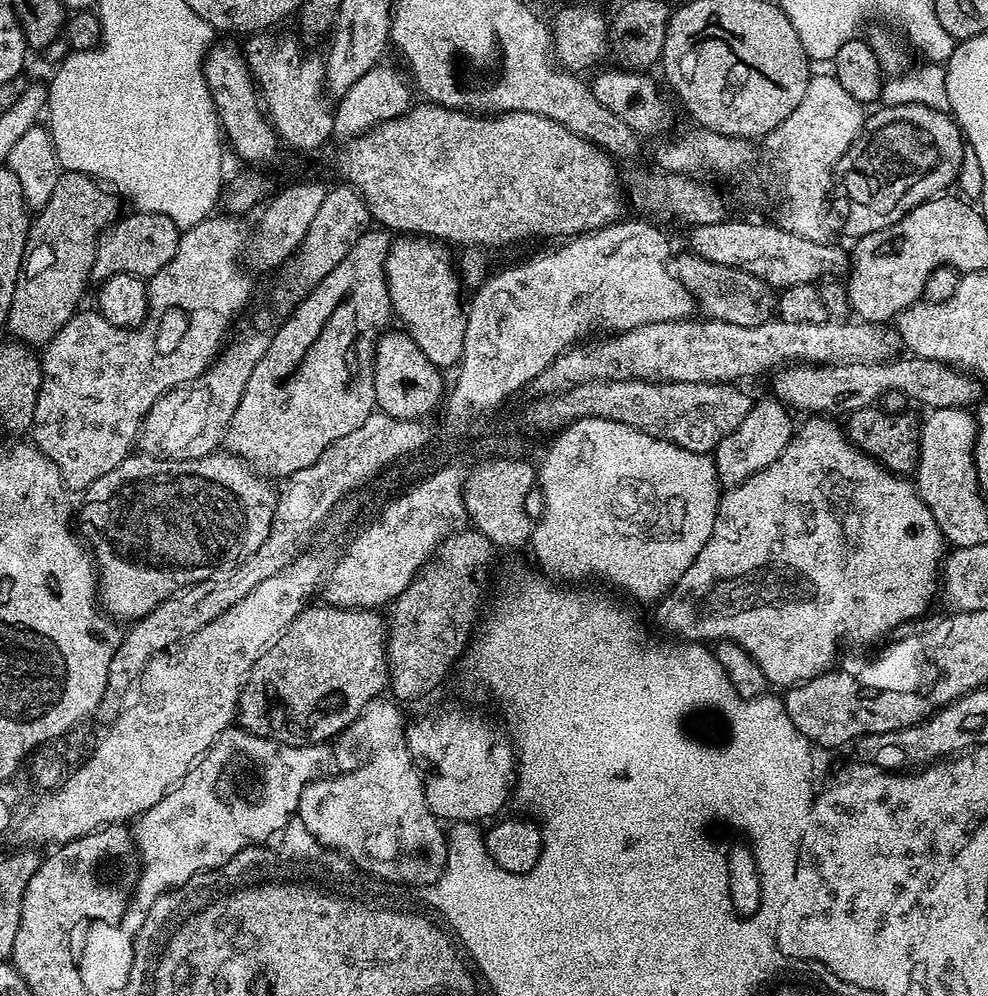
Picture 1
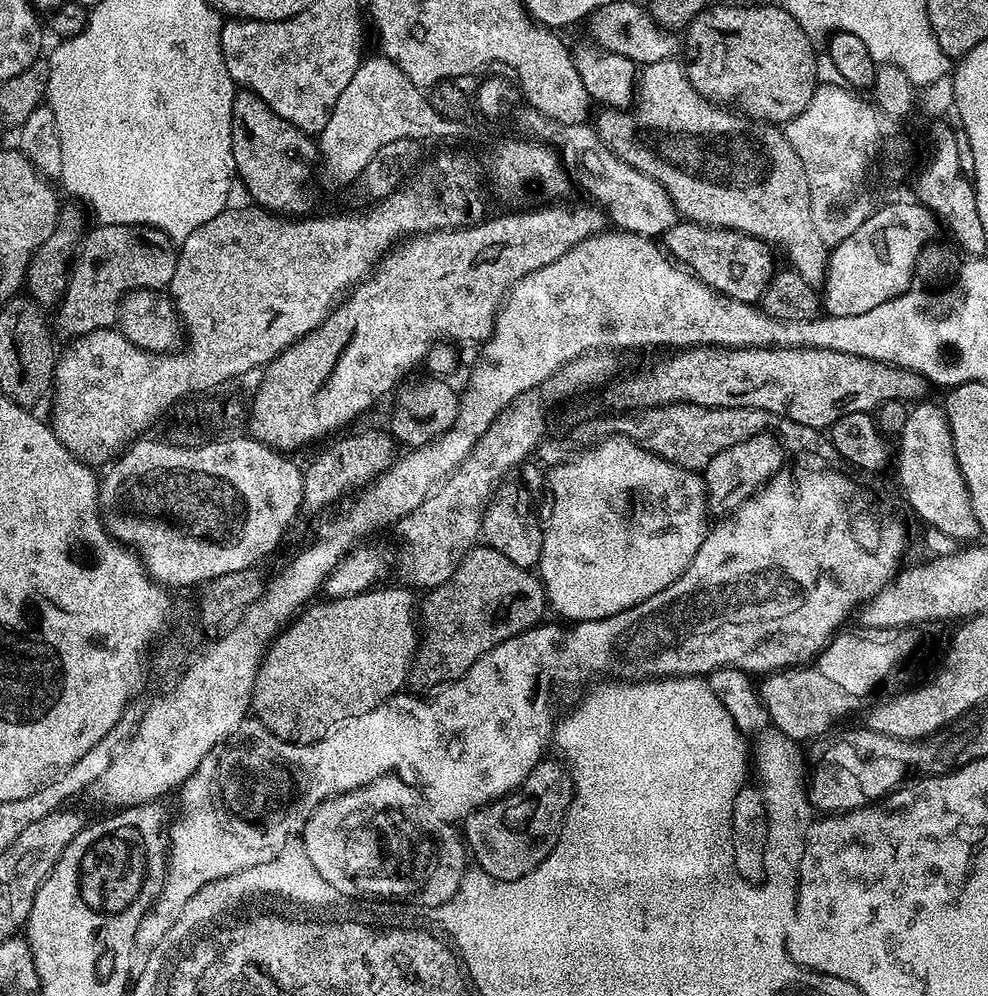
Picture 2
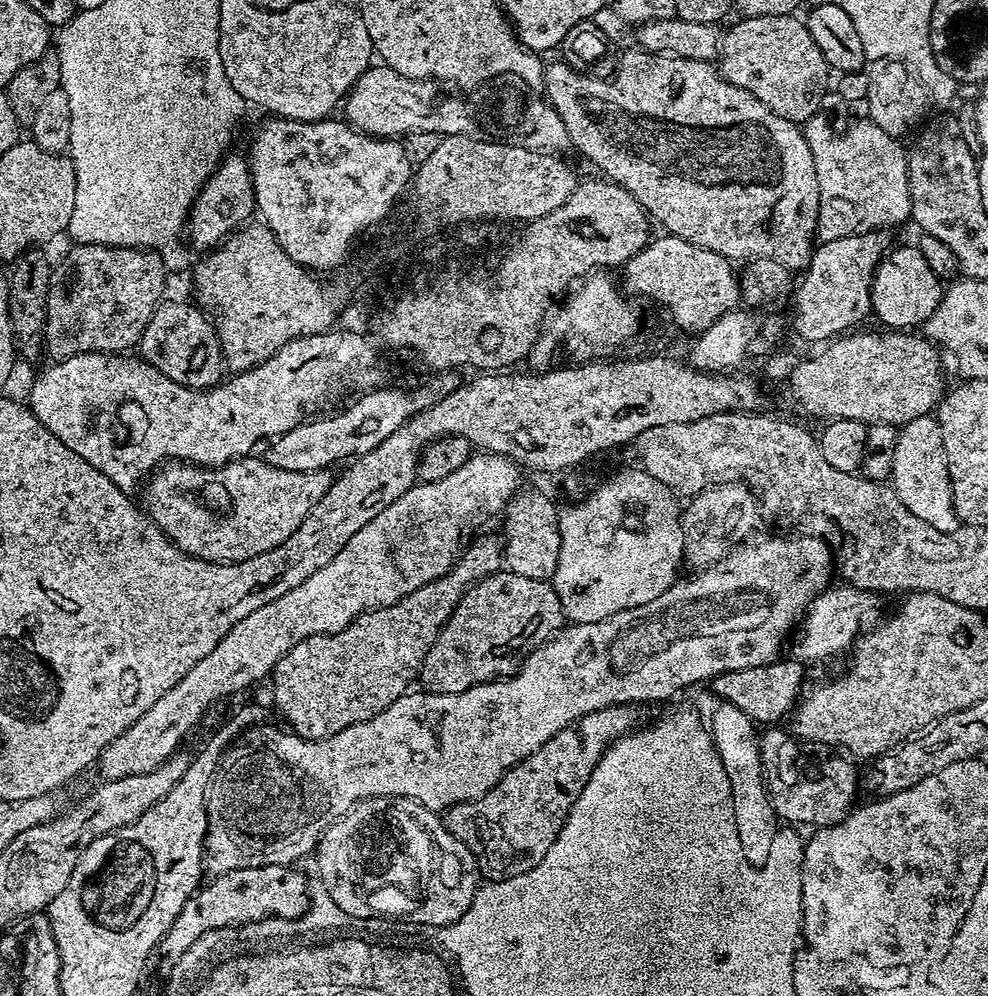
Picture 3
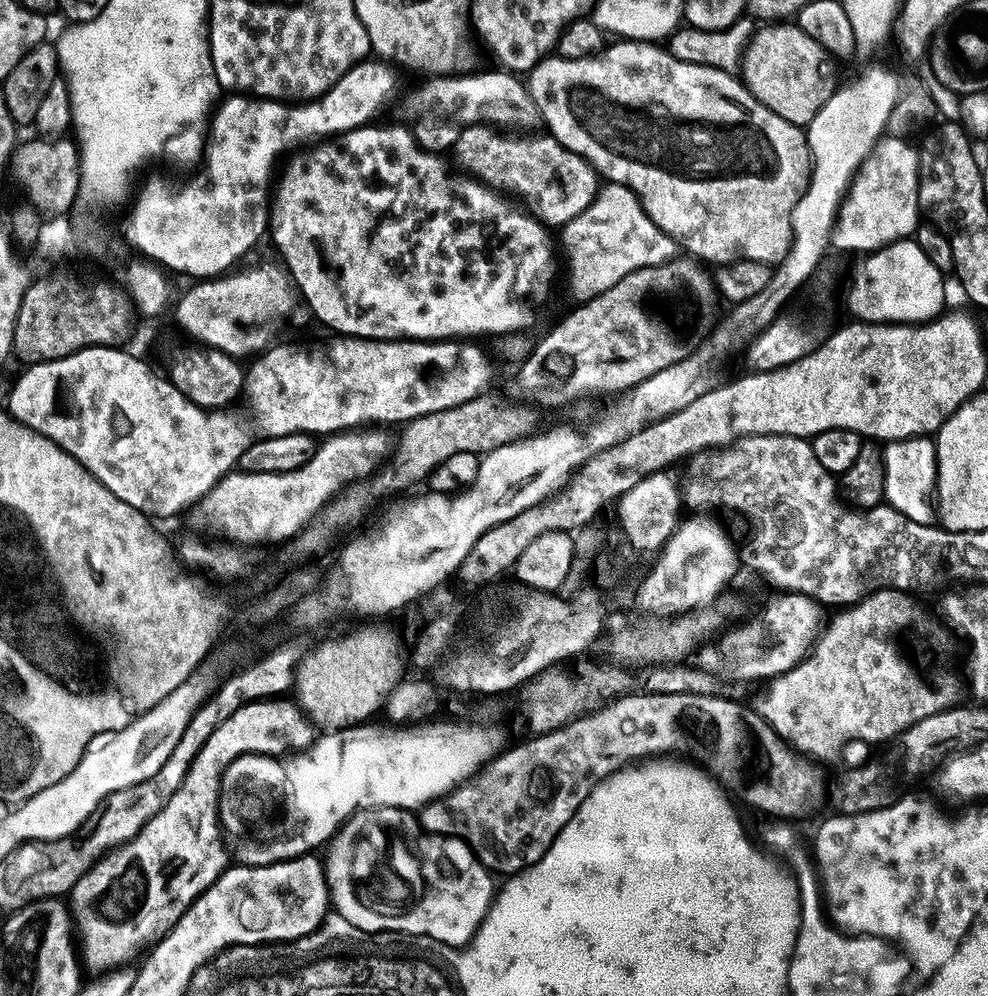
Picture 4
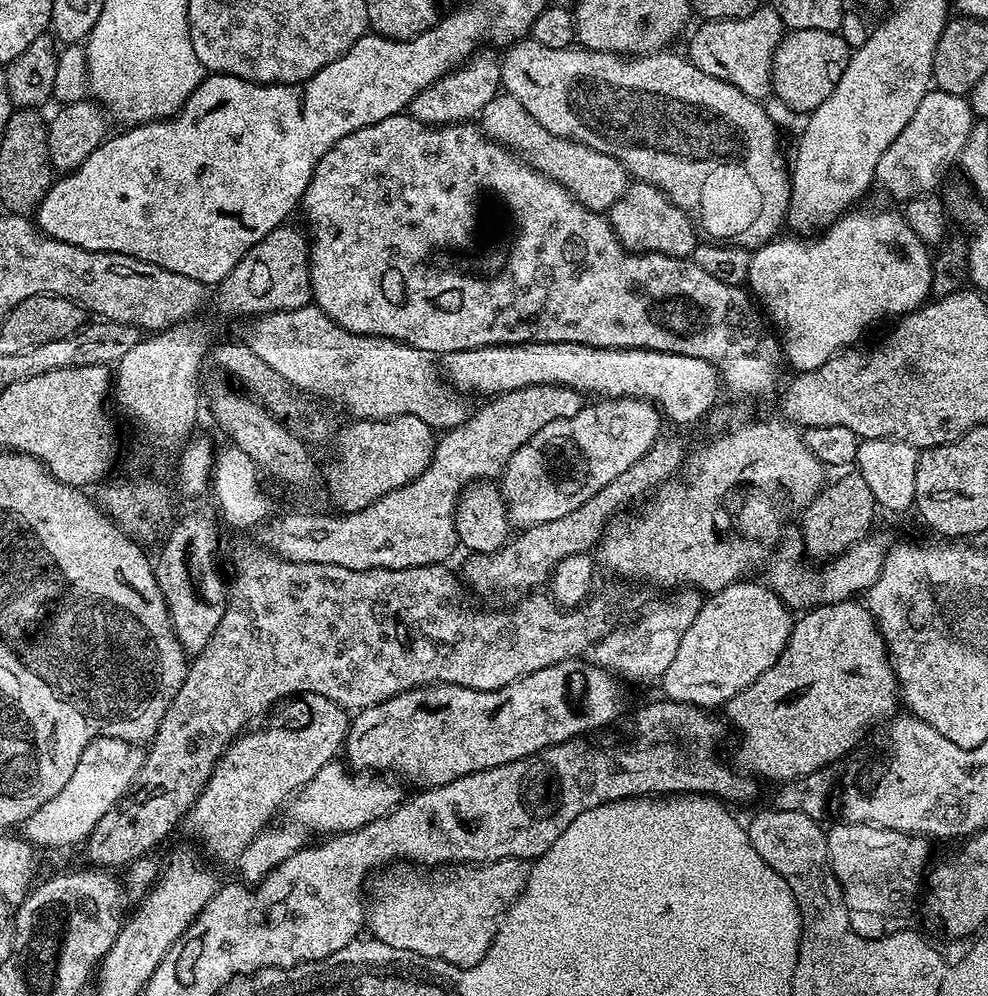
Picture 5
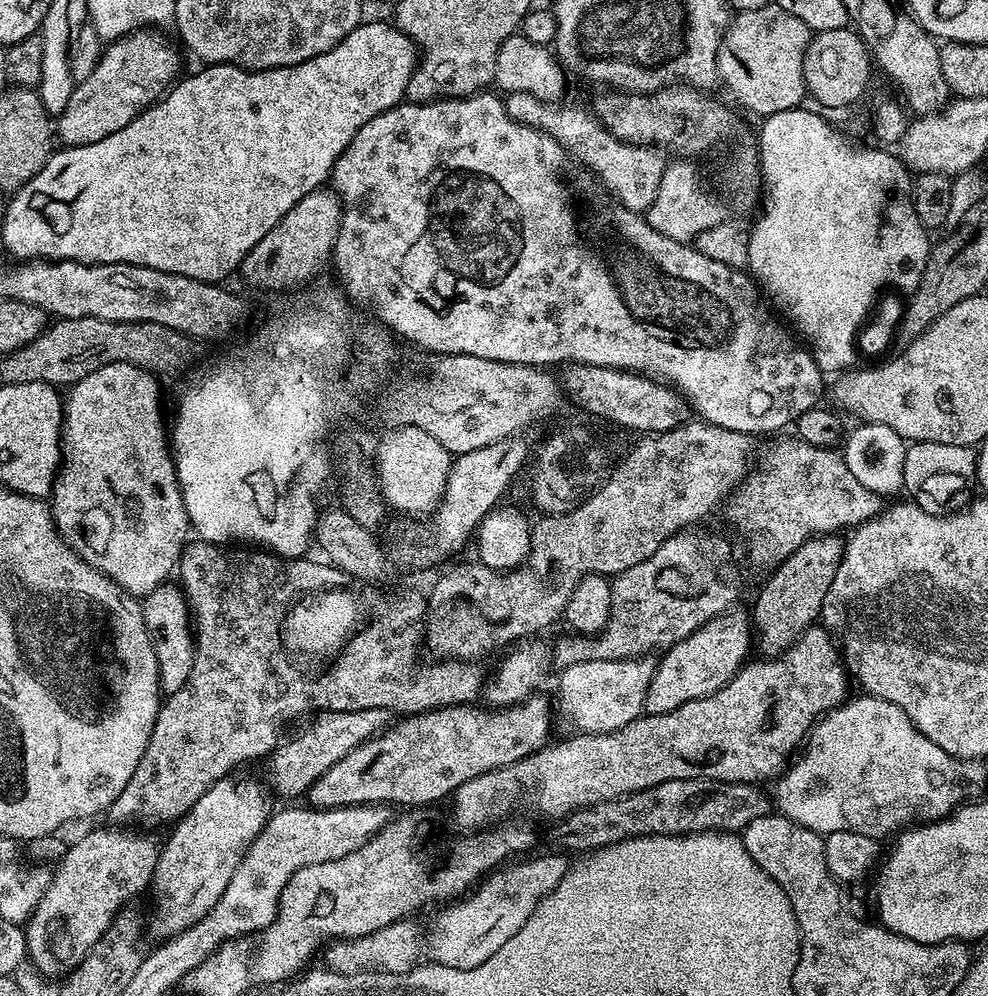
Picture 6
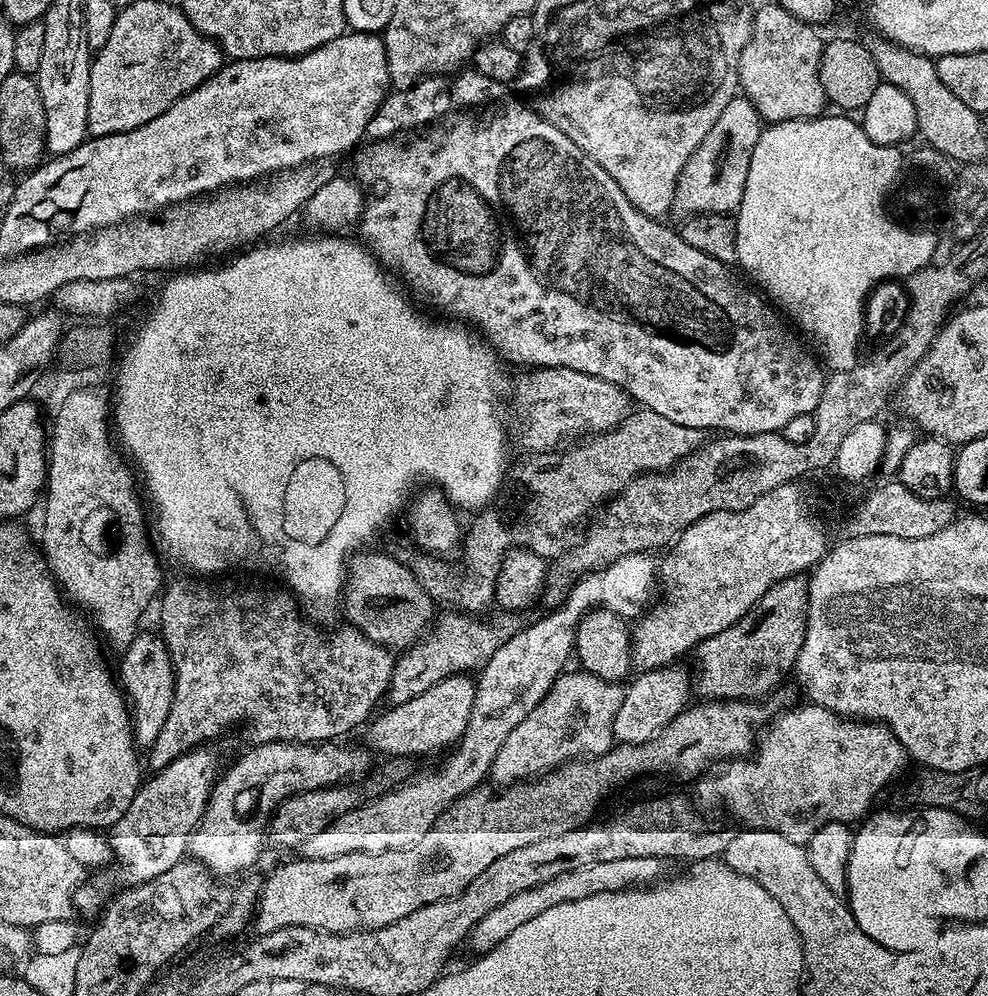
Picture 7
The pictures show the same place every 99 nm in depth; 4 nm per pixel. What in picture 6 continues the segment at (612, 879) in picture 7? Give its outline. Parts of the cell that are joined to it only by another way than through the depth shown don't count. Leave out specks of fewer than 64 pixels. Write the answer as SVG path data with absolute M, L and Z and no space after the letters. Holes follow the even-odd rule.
M538 856L525 864L511 864L493 871L467 898L449 903L433 922L428 932L428 948L435 963L443 968L454 966L456 970L470 970L482 966L486 958L494 958L494 954L526 926L543 896L560 885L566 871L566 863L560 856Z

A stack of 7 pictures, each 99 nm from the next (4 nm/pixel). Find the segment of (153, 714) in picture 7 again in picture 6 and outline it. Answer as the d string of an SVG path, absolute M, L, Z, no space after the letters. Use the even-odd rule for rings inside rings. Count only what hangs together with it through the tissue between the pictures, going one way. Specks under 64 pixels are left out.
M172 582L160 584L143 599L141 617L145 631L149 631L153 636L150 642L156 647L161 689L168 694L182 690L192 669L194 651L191 611L183 591Z

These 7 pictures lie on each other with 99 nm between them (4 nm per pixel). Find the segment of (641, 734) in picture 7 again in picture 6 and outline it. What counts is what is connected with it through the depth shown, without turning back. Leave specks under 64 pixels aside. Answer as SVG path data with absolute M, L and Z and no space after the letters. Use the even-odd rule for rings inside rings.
M709 620L694 634L688 635L661 655L663 658L657 661L647 688L645 711L649 715L669 713L686 702L708 697L728 684L740 671L748 656L744 650L744 640L750 636L750 632L744 628L742 621L727 620Z

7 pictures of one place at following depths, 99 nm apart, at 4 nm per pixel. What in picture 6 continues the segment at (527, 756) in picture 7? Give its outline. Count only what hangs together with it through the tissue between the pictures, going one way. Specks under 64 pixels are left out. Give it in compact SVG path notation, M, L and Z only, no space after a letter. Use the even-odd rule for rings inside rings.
M648 658L571 664L559 673L560 681L556 684L554 712L559 727L560 724L564 728L576 727L572 729L577 733L606 734L634 722L645 711L653 669L653 661Z

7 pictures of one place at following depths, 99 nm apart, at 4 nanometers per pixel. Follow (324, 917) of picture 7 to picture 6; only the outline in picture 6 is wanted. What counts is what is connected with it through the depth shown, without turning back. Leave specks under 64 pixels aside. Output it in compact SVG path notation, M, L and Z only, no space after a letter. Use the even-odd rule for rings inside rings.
M813 626L806 629L796 640L796 643L784 651L783 656L762 658L759 659L758 662L758 664L751 664L751 662L745 663L733 679L729 681L728 684L722 686L716 693L712 693L708 697L686 702L685 705L678 706L677 709L670 710L669 713L656 713L653 715L641 714L634 722L630 722L626 726L622 726L618 730L607 732L606 734L590 734L589 732L572 734L569 735L572 736L569 740L562 740L558 744L555 744L555 742L549 743L547 746L541 748L539 752L530 754L510 766L502 766L498 770L490 770L478 778L470 778L470 782L462 782L462 786L456 788L450 800L450 805L452 804L453 822L460 828L472 828L471 830L487 829L493 822L507 821L504 819L519 806L520 796L528 796L528 808L530 811L537 812L538 815L545 816L548 820L560 822L571 816L573 812L578 812L582 808L589 808L595 804L604 804L608 800L617 800L623 796L629 796L635 792L646 790L650 786L658 786L662 782L670 782L671 780L721 780L722 782L754 784L757 786L763 785L763 780L768 780L768 782L775 781L776 777L779 776L790 763L790 755L788 756L788 752L793 751L792 753L795 753L797 749L805 743L808 733L812 730L812 725L815 724L824 713L830 712L833 708L838 708L844 703L846 697L849 695L848 683L850 684L850 677L842 663L842 657L837 645L834 643L830 633L827 632L823 626Z

